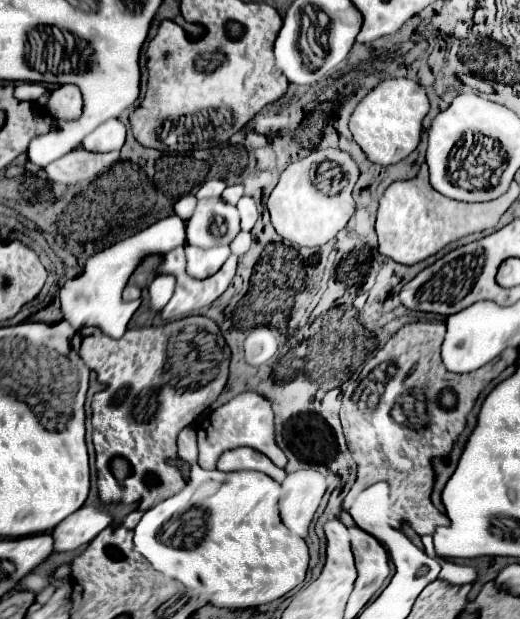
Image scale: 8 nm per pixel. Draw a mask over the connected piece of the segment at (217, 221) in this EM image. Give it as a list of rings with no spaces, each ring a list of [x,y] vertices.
[[[221,197],[201,199],[193,217],[187,221],[187,243],[201,249],[229,245],[237,233],[237,207],[225,203]]]

